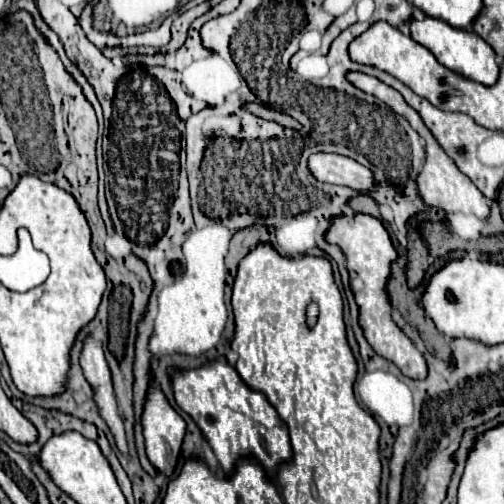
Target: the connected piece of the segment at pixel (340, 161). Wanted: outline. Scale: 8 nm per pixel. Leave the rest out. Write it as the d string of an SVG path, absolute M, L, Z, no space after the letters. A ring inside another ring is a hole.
M313 154L309 158L309 170L321 182L349 186L359 192L371 192L379 186L375 174L369 168L339 154Z

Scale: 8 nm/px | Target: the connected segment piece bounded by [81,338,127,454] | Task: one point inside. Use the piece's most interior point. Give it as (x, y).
(93, 363)

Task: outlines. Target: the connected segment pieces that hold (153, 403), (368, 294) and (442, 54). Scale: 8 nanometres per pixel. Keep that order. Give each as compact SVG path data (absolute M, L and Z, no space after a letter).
M155 382L149 386L149 400L143 412L143 436L149 462L157 472L171 476L185 436L185 420L169 406Z
M367 214L353 216L331 216L329 228L325 232L325 240L329 244L337 244L347 258L347 270L351 278L351 290L355 302L359 306L359 326L369 346L385 360L395 362L395 366L409 378L425 378L427 364L425 356L415 348L415 344L401 332L401 328L391 320L391 302L385 292L387 278L391 274L391 262L397 258L397 252L391 244L389 232L381 224L381 220Z
M425 14L425 18L411 18L409 22L409 30L411 30L411 38L415 42L419 42L421 46L425 46L427 50L431 50L435 54L435 58L445 64L449 70L467 76L475 82L481 84L495 84L497 76L499 76L499 62L495 60L495 52L493 48L489 48L489 44L485 44L485 40L481 40L475 32L465 30L465 28L453 28L451 24L439 20L439 18L431 18Z

